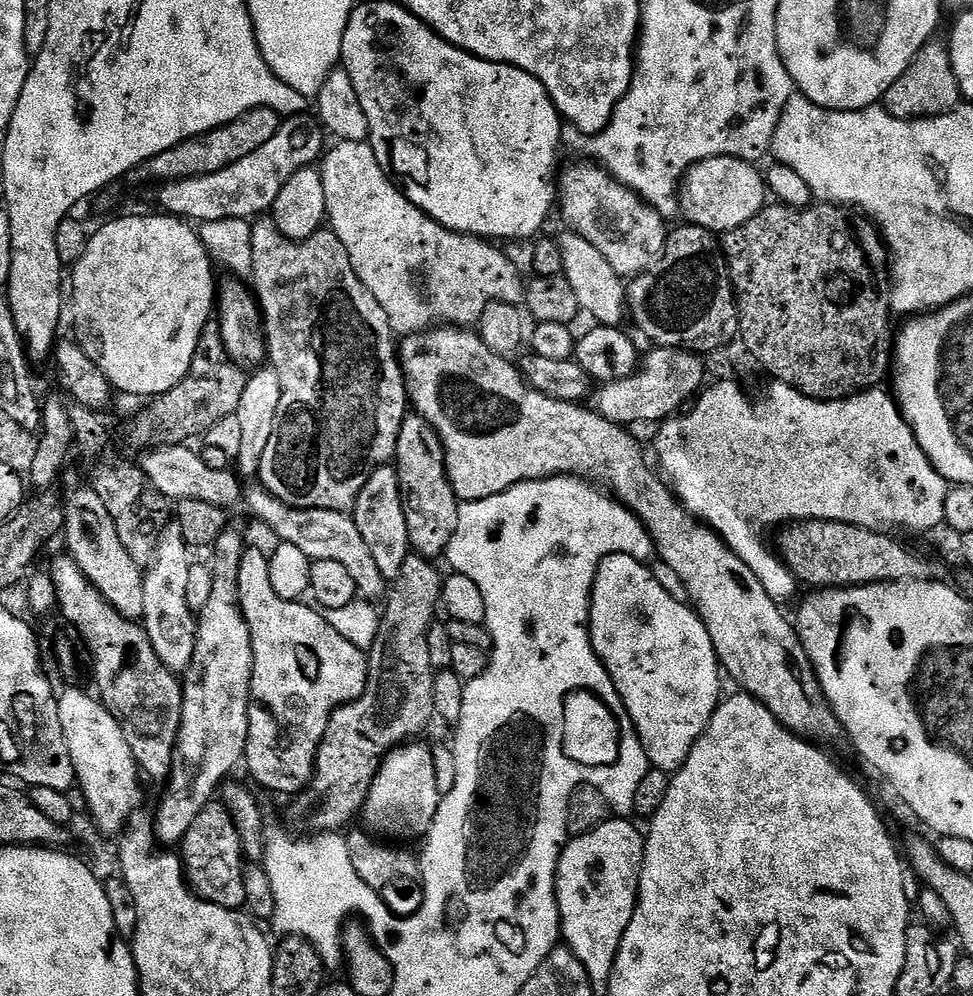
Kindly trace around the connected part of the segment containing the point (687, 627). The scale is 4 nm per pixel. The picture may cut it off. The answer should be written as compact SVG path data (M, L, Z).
M611 556L606 561L606 570L601 571L598 577L598 592L604 595L605 600L604 628L612 635L611 663L616 663L630 679L640 683L639 695L646 701L646 707L654 713L661 741L669 740L678 751L687 753L707 733L712 716L722 703L720 660L716 657L712 632L704 625L705 617L691 603L688 605L686 601L679 600L658 577L652 576L646 565L637 556Z

